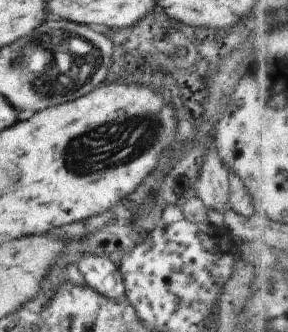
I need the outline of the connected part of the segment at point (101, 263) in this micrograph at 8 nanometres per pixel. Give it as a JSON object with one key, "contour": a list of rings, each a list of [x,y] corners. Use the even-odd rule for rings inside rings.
{"contour":[[[94,253],[80,255],[78,266],[88,286],[96,293],[108,299],[121,299],[125,297],[125,283],[117,267],[108,256]]]}

